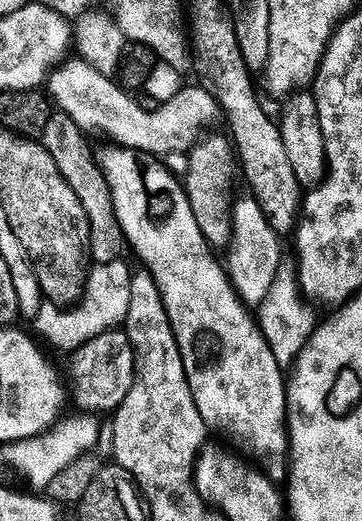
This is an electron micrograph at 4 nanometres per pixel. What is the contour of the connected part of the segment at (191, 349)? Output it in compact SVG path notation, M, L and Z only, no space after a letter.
M111 150L103 155L101 152L100 162L110 186L114 208L122 231L126 234L127 244L146 262L143 263L145 268L158 282L182 354L188 385L192 389L196 409L200 409L200 417L204 417L211 432L223 431L226 435L234 435L235 441L243 447L241 450L255 464L264 468L271 483L285 484L291 462L288 379L284 368L278 364L276 357L272 357L272 349L262 336L261 326L256 322L255 316L253 319L249 315L251 312L235 291L227 268L221 262L218 264L218 259L214 256L217 254L204 237L200 225L196 225L196 213L192 213L192 205L183 193L184 187L179 176L156 161L153 155L139 154L132 150Z

